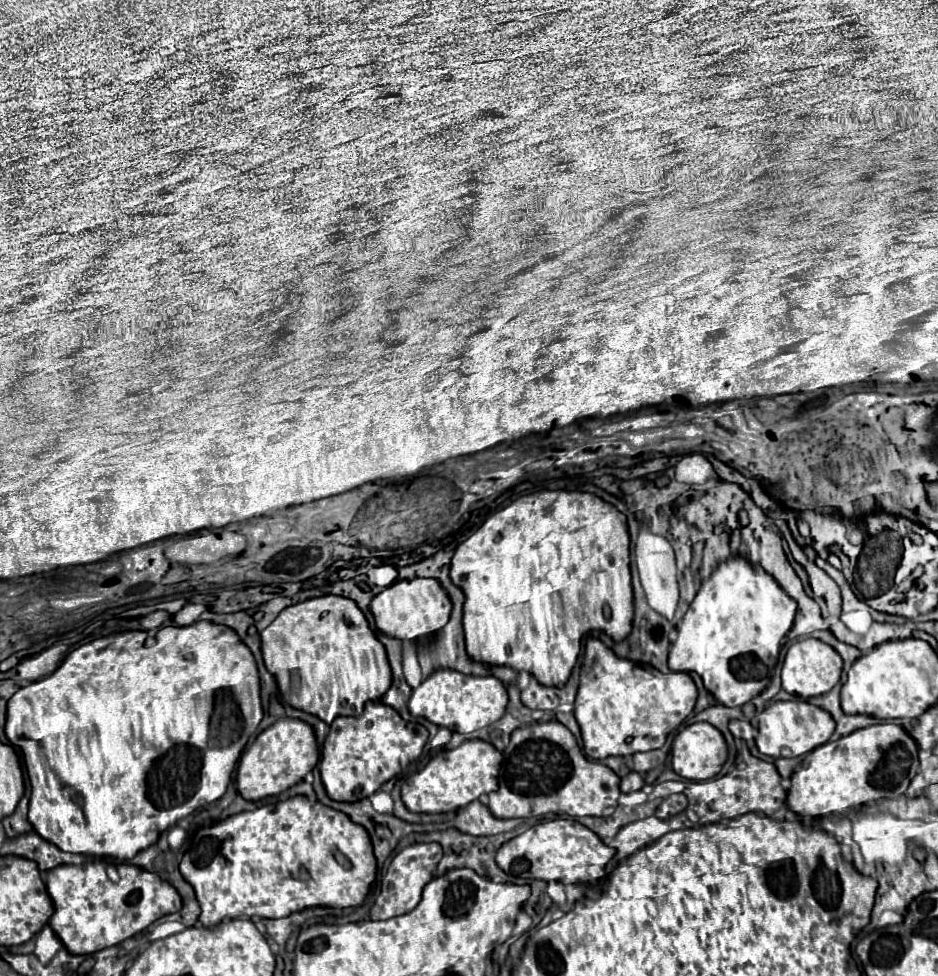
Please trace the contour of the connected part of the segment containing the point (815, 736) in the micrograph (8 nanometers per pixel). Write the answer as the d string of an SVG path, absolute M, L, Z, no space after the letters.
M774 701L758 715L756 747L760 749L760 753L774 759L778 759L784 749L790 751L790 757L798 757L828 743L834 733L834 727L836 723L832 715L816 705L810 705L806 701Z

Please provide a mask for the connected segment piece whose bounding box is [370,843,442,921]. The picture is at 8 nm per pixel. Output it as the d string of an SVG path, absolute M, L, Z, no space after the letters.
M414 843L406 849L402 849L390 863L384 879L380 895L376 897L372 909L370 909L370 921L386 921L404 913L410 913L422 895L424 885L432 879L432 873L442 859L442 847L438 843Z

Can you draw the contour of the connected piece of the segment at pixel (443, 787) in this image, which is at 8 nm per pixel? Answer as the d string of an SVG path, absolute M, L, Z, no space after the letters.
M472 739L464 741L456 749L446 749L438 753L420 773L404 781L402 801L412 813L448 813L456 811L480 795L498 789L498 771L502 763L502 753L494 745Z

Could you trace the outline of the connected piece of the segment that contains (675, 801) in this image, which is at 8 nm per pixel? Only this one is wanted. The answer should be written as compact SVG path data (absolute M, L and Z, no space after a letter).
M682 793L670 795L670 797L666 797L666 799L658 805L656 817L658 817L658 819L670 819L670 817L674 817L674 815L686 811L686 805L688 805L686 795L682 795Z

